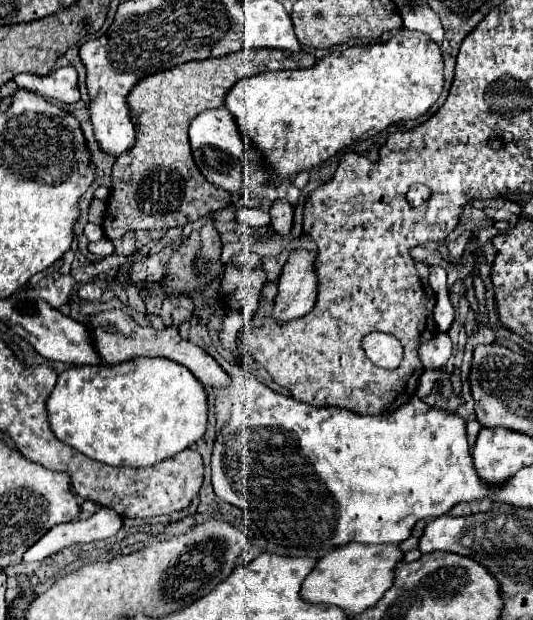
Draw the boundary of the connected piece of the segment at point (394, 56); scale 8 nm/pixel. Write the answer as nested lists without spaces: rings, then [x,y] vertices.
[[[400,29],[396,35],[392,35],[388,41],[384,43],[376,43],[376,45],[364,45],[364,47],[350,47],[344,53],[328,53],[324,55],[316,65],[308,67],[308,69],[284,69],[284,71],[268,71],[268,73],[260,73],[260,75],[252,75],[246,77],[242,81],[238,81],[230,93],[226,95],[226,107],[230,109],[230,113],[236,117],[238,127],[242,129],[242,133],[246,135],[248,141],[252,141],[268,159],[268,163],[272,165],[274,173],[278,179],[286,179],[288,175],[294,175],[302,169],[310,169],[326,159],[330,159],[332,155],[336,155],[342,147],[348,147],[350,143],[354,143],[356,139],[360,139],[362,135],[370,133],[370,131],[382,131],[392,123],[398,121],[407,121],[416,119],[428,112],[432,105],[440,97],[444,89],[444,53],[442,47],[436,45],[426,33],[420,31],[410,31],[410,29]]]

